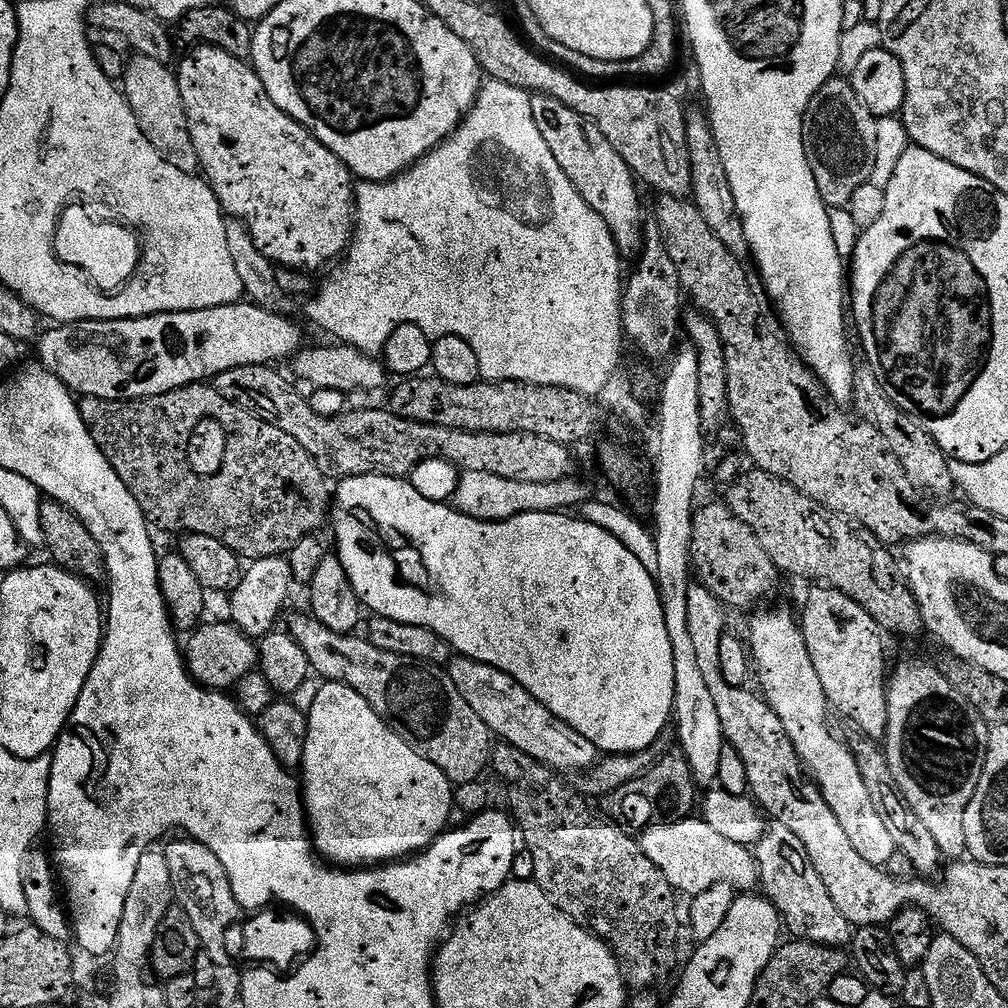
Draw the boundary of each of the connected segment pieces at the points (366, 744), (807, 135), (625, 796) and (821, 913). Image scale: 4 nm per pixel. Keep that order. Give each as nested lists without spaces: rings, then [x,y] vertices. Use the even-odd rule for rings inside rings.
[[[324,682],[313,708],[307,712],[308,733],[302,773],[302,799],[314,847],[327,863],[355,870],[399,862],[424,851],[449,827],[447,818],[454,805],[454,786],[422,754],[418,754],[350,686]]]
[[[847,79],[827,80],[814,94],[804,115],[804,149],[808,165],[818,182],[818,190],[829,209],[847,209],[852,195],[860,186],[871,181],[874,154],[878,154],[877,117],[858,98],[854,86]]]
[[[673,750],[673,752],[666,753],[665,756],[661,755],[656,763],[653,764],[643,776],[634,778],[630,782],[626,782],[626,786],[614,790],[611,796],[607,797],[606,800],[609,812],[607,815],[610,817],[611,823],[618,825],[629,833],[641,834],[647,831],[648,828],[678,823],[680,820],[691,817],[694,812],[692,807],[694,807],[695,804],[697,807],[698,804],[696,791],[698,791],[698,785],[694,774],[690,770],[690,762],[686,758],[686,754],[679,750]]]
[[[773,823],[765,827],[764,836],[754,845],[754,855],[759,872],[759,887],[767,900],[778,909],[783,927],[787,931],[789,928],[795,939],[825,944],[831,948],[844,948],[851,945],[853,924],[846,918],[846,914],[842,914],[842,910],[838,910],[838,906],[834,906],[834,898],[830,898],[822,878],[818,878],[818,870],[814,870],[814,862],[810,862],[810,854],[806,854],[806,846],[802,846],[802,842],[798,842],[798,838],[794,838],[794,834],[786,830],[786,826]]]

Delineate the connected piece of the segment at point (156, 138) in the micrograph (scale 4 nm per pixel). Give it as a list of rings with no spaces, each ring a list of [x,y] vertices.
[[[133,55],[124,65],[123,99],[134,110],[142,134],[150,138],[150,146],[170,162],[170,166],[193,174],[200,172],[198,150],[194,150],[194,138],[190,138],[190,126],[182,102],[180,87],[176,81],[176,72],[171,67],[154,58]]]

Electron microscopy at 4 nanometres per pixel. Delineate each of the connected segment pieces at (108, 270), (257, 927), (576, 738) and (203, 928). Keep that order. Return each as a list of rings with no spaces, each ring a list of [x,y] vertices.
[[[76,216],[58,232],[56,257],[69,268],[83,274],[96,291],[105,294],[119,293],[131,280],[142,259],[142,240],[133,229],[115,219],[95,220],[92,216]]]
[[[266,902],[265,905],[249,905],[244,924],[244,965],[245,971],[266,972],[268,976],[276,975],[290,983],[294,983],[299,970],[312,964],[317,954],[317,930],[312,918],[304,909],[295,904]]]
[[[463,654],[453,655],[446,665],[446,671],[454,686],[458,686],[458,694],[470,702],[474,714],[478,714],[478,718],[482,718],[482,722],[486,722],[492,731],[493,737],[499,738],[503,743],[514,745],[528,757],[556,772],[582,772],[597,761],[598,750],[593,743],[566,726],[562,718],[550,714],[550,710],[546,710],[538,698],[531,696],[521,684],[510,678],[510,674]]]
[[[183,839],[172,840],[168,848],[163,849],[166,866],[170,866],[172,895],[179,908],[190,914],[190,922],[194,922],[194,934],[198,934],[201,949],[208,952],[220,966],[228,956],[228,931],[235,926],[236,919],[238,924],[242,909],[234,898],[234,890],[230,886],[230,878],[226,878],[222,862],[214,858],[214,850],[197,840]]]

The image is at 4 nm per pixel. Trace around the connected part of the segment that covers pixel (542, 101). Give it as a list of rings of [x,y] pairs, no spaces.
[[[533,95],[532,113],[534,122],[538,122],[538,130],[542,130],[542,138],[546,138],[546,146],[550,146],[550,154],[554,154],[566,178],[574,182],[586,202],[600,215],[602,222],[606,222],[621,257],[635,257],[644,247],[646,223],[644,208],[640,205],[640,192],[636,189],[638,181],[632,175],[630,166],[626,166],[622,154],[610,146],[606,134],[602,134],[594,122],[570,110],[570,106],[552,96]]]

